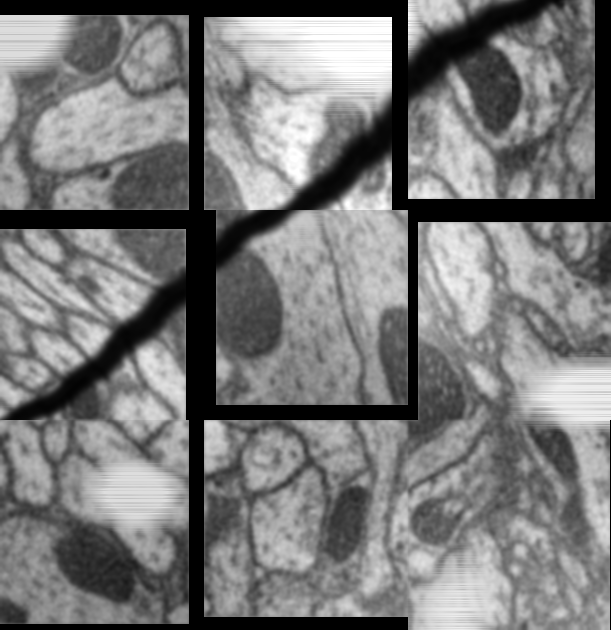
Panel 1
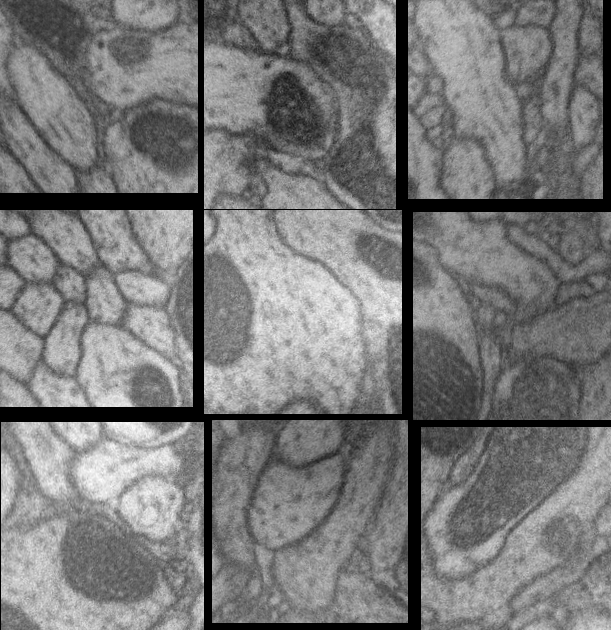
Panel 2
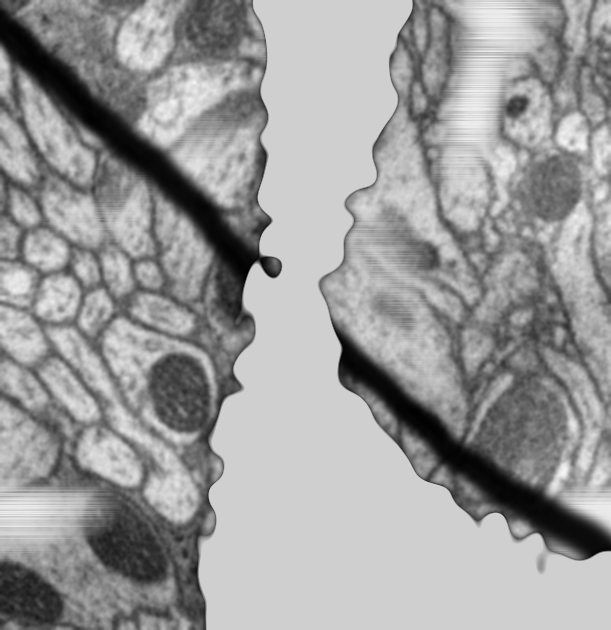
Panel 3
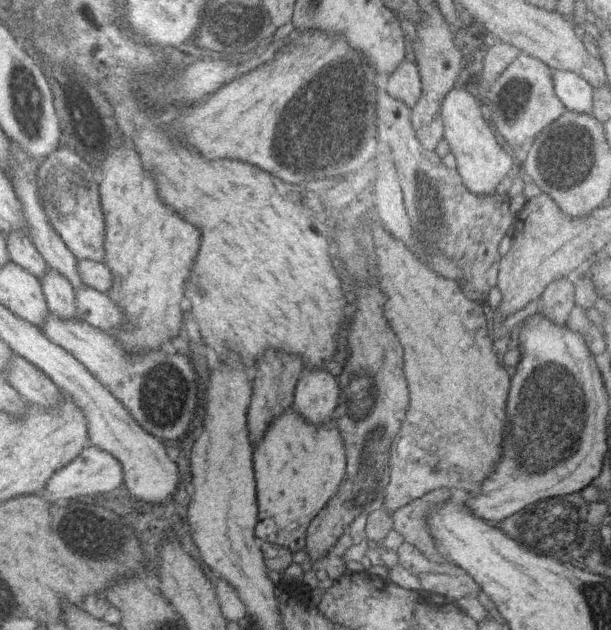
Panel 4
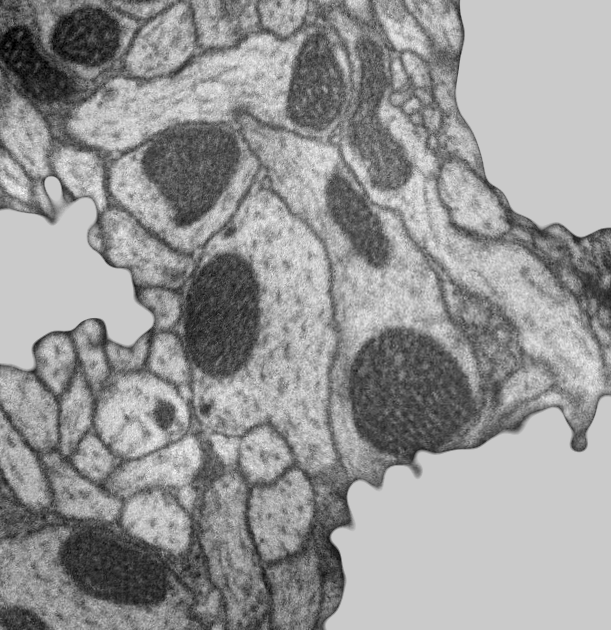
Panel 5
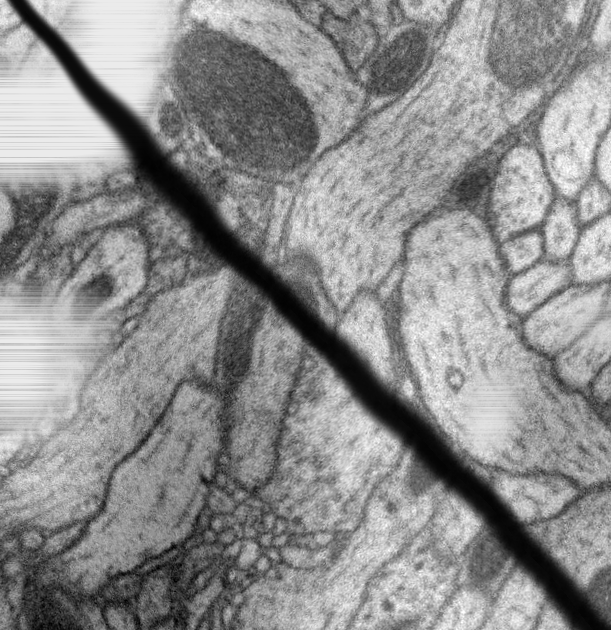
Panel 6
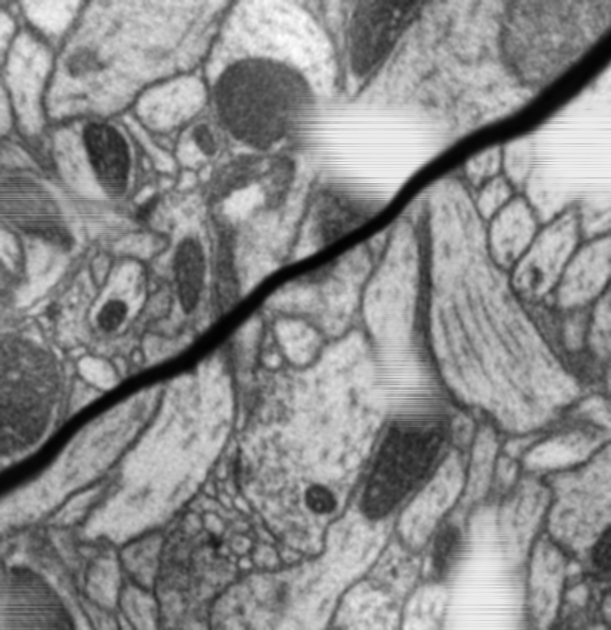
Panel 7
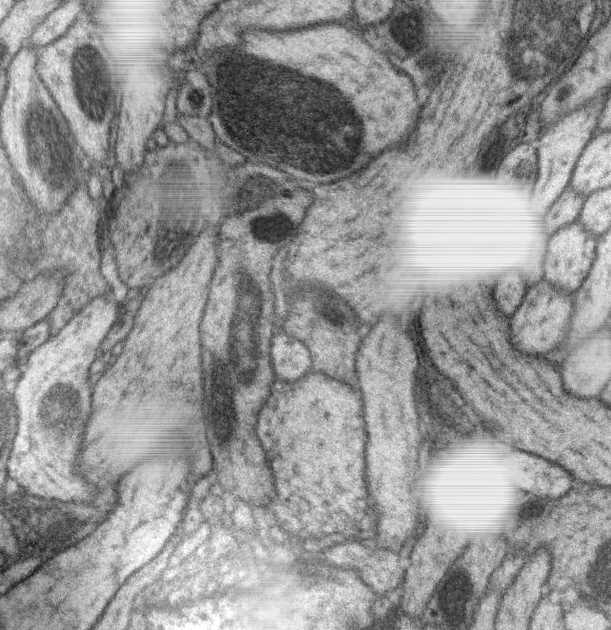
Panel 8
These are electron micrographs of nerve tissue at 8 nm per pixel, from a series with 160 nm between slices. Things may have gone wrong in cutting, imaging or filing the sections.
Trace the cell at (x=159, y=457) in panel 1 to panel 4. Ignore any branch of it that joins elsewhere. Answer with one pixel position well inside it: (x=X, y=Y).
(x=94, y=474)

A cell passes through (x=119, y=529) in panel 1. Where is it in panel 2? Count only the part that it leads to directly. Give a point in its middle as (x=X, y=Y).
(x=154, y=506)

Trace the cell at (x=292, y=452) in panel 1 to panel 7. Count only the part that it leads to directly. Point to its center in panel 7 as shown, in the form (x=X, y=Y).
(x=296, y=339)

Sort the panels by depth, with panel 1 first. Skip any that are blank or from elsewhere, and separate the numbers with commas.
1, 5, 2, 3, 4, 8, 6, 7

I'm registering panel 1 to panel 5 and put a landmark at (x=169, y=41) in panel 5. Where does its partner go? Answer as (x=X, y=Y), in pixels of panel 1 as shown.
(x=160, y=47)

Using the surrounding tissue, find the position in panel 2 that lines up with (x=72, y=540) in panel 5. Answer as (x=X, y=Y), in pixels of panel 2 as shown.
(x=78, y=550)

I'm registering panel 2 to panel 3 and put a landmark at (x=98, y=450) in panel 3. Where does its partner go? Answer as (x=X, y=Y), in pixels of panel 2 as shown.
(x=74, y=458)

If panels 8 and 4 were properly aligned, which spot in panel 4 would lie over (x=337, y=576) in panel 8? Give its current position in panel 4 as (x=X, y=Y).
(x=279, y=586)

